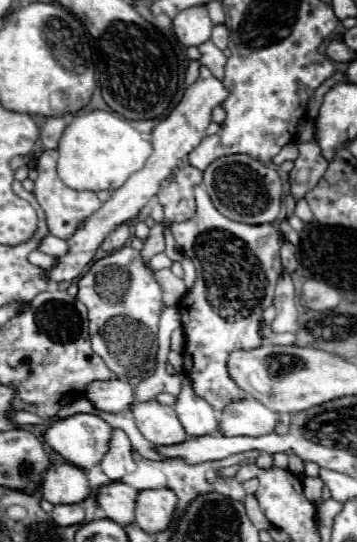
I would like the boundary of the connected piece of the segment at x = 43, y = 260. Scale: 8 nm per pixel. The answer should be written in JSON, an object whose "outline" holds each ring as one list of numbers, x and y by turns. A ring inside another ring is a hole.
{"outline":[[39,250,33,251,29,257,29,262,36,264,37,266,40,266,42,268,50,268,56,263,56,260,54,257,47,255]]}

